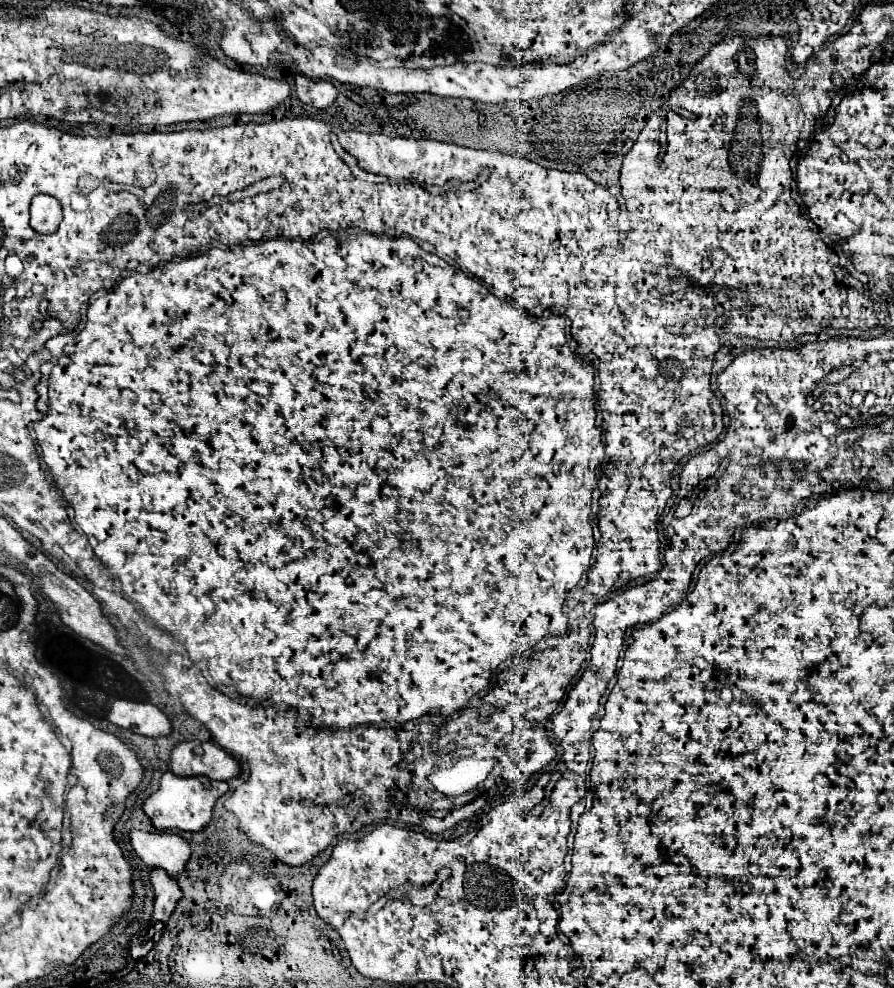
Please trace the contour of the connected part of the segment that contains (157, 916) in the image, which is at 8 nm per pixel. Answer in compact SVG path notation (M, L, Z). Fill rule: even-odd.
M152 870L150 878L152 878L152 886L156 890L154 916L152 918L156 922L168 922L178 900L182 898L182 890L180 890L178 882L172 876L168 876L164 870Z

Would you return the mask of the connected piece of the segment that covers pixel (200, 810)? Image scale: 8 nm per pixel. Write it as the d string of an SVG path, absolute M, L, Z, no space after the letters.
M166 772L160 780L160 788L150 798L146 798L144 810L158 830L198 832L210 824L214 804L220 796L224 796L226 790L228 790L228 782L216 782L216 780L210 780L204 776L180 778L172 772Z

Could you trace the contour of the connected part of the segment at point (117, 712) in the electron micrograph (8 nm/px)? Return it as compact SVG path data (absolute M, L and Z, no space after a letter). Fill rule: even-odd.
M116 700L108 712L108 720L120 728L132 730L142 736L158 738L168 736L172 732L172 724L164 712L160 712L154 704Z

